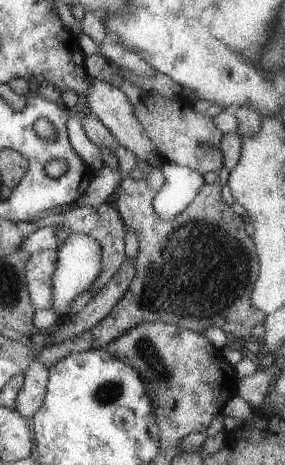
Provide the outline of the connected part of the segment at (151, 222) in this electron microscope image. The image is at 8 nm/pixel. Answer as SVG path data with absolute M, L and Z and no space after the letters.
M153 167L145 177L142 176L140 180L133 180L130 177L122 179L120 194L114 203L114 208L123 219L127 230L134 231L140 244L140 252L135 258L135 276L132 284L114 309L108 312L97 326L86 330L80 336L66 338L62 344L44 348L38 354L37 360L46 364L46 368L50 369L66 356L94 348L105 348L124 332L142 322L178 324L182 328L190 328L198 332L206 331L210 326L218 326L226 334L236 337L240 345L245 340L250 340L255 327L263 325L264 314L250 308L250 292L258 277L258 260L256 260L254 244L246 234L246 220L238 216L233 208L224 202L218 180L213 184L205 183L198 196L180 214L176 214L174 218L163 218L160 208L165 203L163 197L165 174L159 167Z

